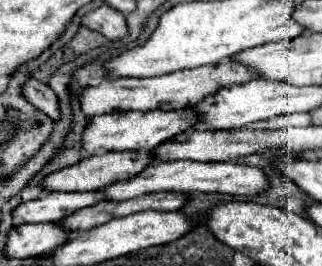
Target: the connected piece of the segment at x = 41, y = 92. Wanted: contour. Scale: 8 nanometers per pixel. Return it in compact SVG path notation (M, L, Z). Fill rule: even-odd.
M28 78L24 84L22 84L22 94L24 98L36 106L38 110L42 110L44 114L48 114L52 120L56 120L60 116L60 110L58 110L58 98L56 94L50 90L48 84L42 84L38 82L36 78Z

